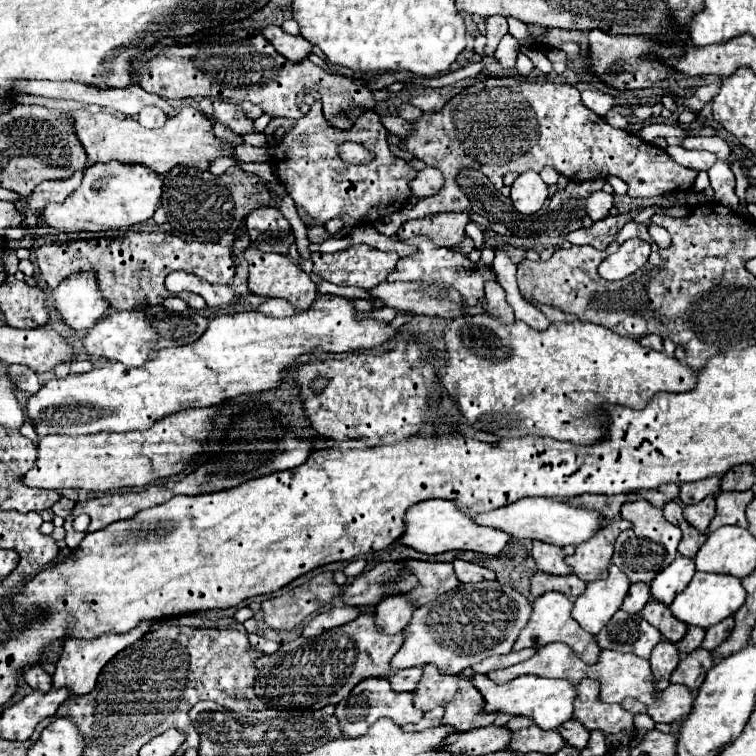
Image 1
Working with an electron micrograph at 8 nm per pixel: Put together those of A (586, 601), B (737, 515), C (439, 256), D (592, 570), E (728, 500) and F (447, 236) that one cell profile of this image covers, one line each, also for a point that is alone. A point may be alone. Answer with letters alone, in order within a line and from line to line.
A
B E
C
D
F

